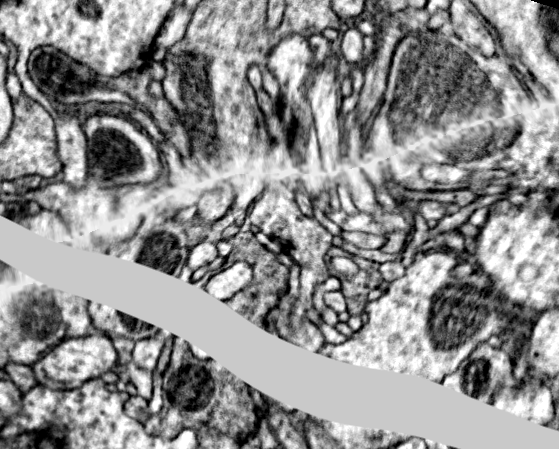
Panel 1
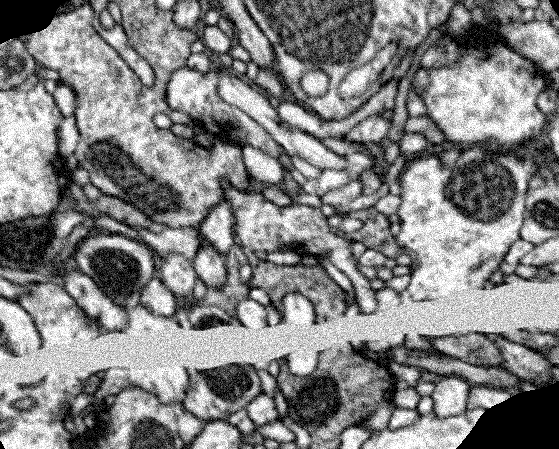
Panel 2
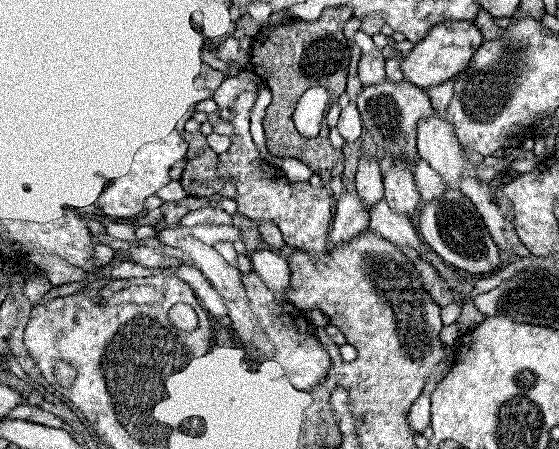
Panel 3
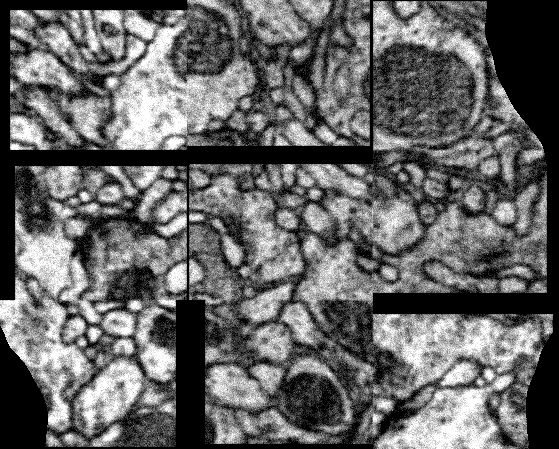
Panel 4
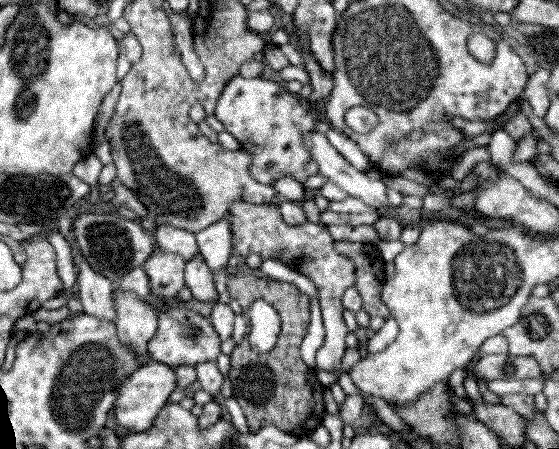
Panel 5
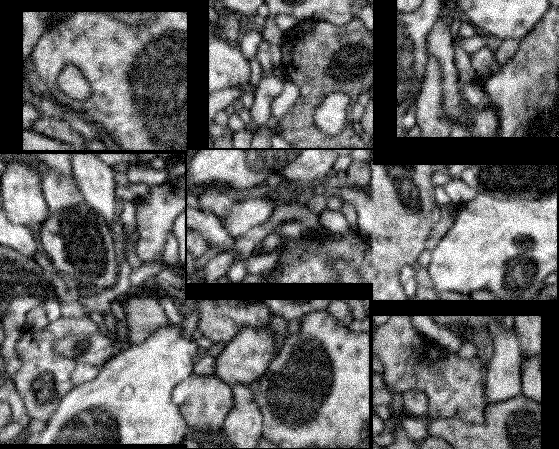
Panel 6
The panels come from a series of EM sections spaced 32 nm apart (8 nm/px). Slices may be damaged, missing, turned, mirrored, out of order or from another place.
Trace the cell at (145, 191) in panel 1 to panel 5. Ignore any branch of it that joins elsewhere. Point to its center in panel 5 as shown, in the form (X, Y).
(135, 280)

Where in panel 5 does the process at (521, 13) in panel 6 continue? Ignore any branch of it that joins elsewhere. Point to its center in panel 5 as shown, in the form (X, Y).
(268, 122)

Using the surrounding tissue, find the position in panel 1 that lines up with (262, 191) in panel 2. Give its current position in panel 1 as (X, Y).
(297, 193)

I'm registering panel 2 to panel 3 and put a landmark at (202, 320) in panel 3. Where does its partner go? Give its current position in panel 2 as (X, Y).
(296, 89)

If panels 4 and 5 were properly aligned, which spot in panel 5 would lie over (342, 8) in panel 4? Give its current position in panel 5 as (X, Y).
(492, 121)

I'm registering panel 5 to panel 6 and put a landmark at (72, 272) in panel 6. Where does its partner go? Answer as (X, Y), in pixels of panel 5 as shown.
(122, 221)

